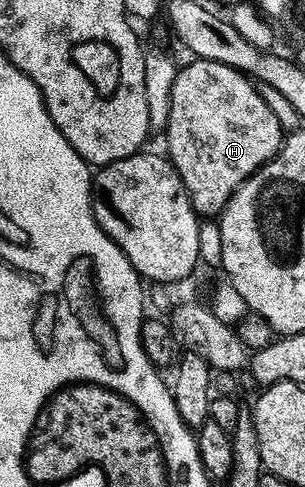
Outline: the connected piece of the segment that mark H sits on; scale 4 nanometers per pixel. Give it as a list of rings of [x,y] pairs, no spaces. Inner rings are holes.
[[[192,58],[190,62],[180,71],[178,68],[171,80],[171,104],[165,128],[165,155],[177,169],[195,212],[203,217],[215,217],[231,200],[235,190],[257,168],[278,155],[285,132],[273,110],[269,109],[269,105],[262,99],[258,86],[243,72],[229,65],[221,65],[221,61]]]

